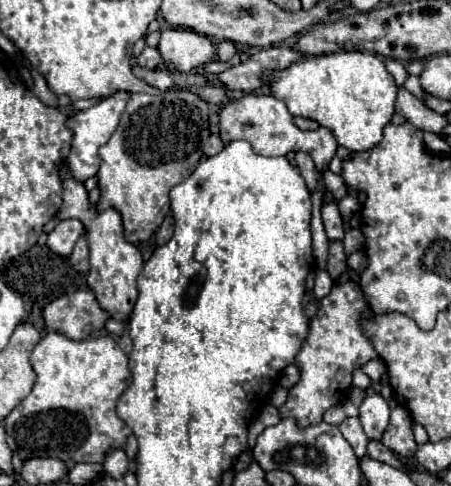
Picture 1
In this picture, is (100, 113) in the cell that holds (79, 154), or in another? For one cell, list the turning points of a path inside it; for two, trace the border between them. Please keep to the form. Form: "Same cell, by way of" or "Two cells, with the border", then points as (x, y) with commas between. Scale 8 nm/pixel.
Same cell, by way of (86, 134)

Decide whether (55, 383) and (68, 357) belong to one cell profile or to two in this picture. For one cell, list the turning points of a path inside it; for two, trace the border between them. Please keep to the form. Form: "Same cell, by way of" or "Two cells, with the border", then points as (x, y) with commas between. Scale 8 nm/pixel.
Same cell, by way of (66, 368)

